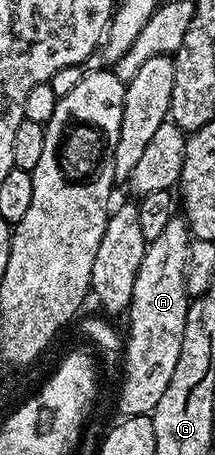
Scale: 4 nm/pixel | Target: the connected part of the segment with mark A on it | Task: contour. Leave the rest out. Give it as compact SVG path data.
M178 214L166 225L166 230L162 230L159 238L154 238L148 242L148 249L142 258L142 266L138 266L138 278L134 278L134 294L126 313L128 334L126 332L126 339L123 341L123 379L118 385L118 391L120 391L119 415L121 417L149 415L158 406L158 398L162 398L162 393L165 392L166 386L170 386L170 378L174 375L174 366L178 366L178 354L182 351L182 334L186 331L186 314L190 303L188 295L188 250L192 247L193 239L192 233L188 231L188 221L184 219L183 215Z

